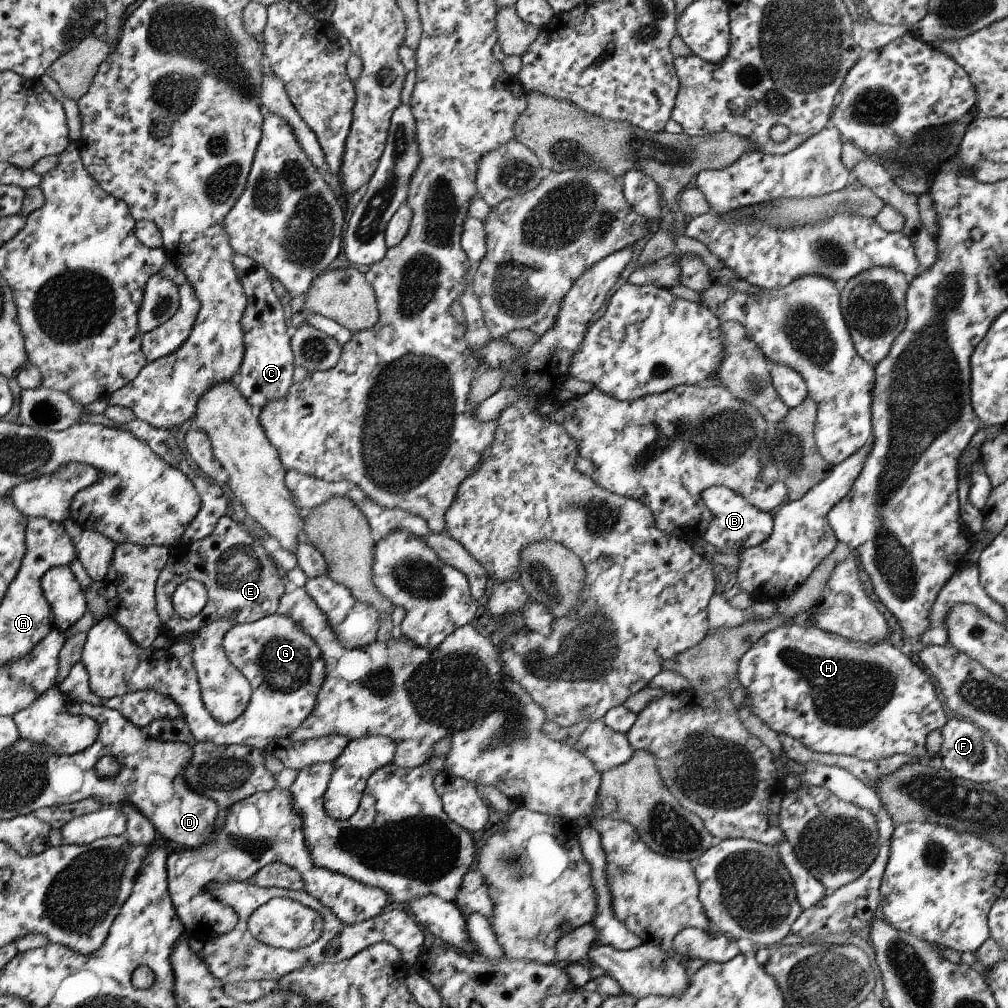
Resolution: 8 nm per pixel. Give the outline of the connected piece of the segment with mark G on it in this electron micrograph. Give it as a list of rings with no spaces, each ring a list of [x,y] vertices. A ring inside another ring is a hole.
[[[274,614],[253,623],[236,623],[223,638],[223,647],[228,660],[250,681],[253,690],[246,710],[227,725],[216,722],[203,703],[202,689],[198,685],[198,676],[191,662],[194,649],[189,641],[173,642],[169,649],[144,649],[130,638],[126,629],[108,615],[87,632],[80,662],[88,671],[89,685],[93,693],[104,699],[112,699],[134,691],[156,691],[170,697],[181,708],[182,717],[195,739],[203,743],[246,745],[264,750],[274,739],[283,739],[296,732],[303,720],[316,708],[318,692],[327,678],[326,661],[315,640],[290,617]]]

